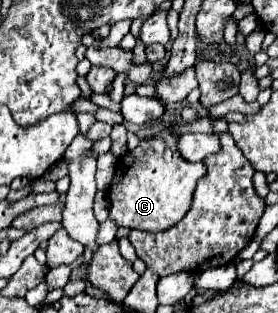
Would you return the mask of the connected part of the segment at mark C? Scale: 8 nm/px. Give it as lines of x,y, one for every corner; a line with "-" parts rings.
162,132
158,138
152,140
142,140
136,150
130,150
126,156
122,156
116,162
116,174
108,190
108,200
110,200
110,218
116,222
116,226
126,226
126,228
138,228
146,232
160,232
172,228
186,212
188,206
192,204
192,194
196,188
196,182
204,176
204,164
196,162
184,162
176,150
176,138
172,132

